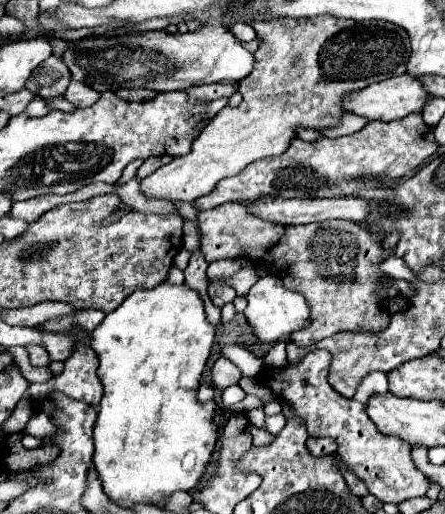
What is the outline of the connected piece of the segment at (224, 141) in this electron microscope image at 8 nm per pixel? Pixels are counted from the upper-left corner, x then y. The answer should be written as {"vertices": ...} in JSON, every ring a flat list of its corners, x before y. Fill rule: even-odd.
{"vertices":[[271,20,271,24,253,24,257,36,263,40,263,44,259,46,259,50,255,52,255,68,251,72,251,76,243,78,243,82,239,82,239,94,243,96,243,102,237,106,237,108,229,108,225,106,201,132,201,136,195,138,195,142,191,144,191,152,185,154,185,156,177,156,173,158,169,164,161,166,159,170,155,170,151,176,143,178,141,180,141,188,147,196,153,196,153,198,163,198,163,200,185,200,185,202,191,202,199,196,205,196,207,192,211,192,215,188,215,184,223,178,229,178,229,176,237,176,243,168,247,168,251,162,263,158,263,156,279,156,287,150,287,146,291,144,291,140,297,136,297,130,299,128,313,128,313,130,325,130,325,128,335,128,341,124,341,118,345,116,345,108,343,108,343,98,353,94,353,92,359,92,379,80,387,80,391,76,401,76,405,74,405,46,407,50,411,52,411,42,409,42,409,36,407,32,403,32,403,28,395,28,395,24,383,24,383,22,377,22,377,20,367,20,367,22,355,22,355,20],[295,54,301,56,299,64,293,64,293,58]]}

